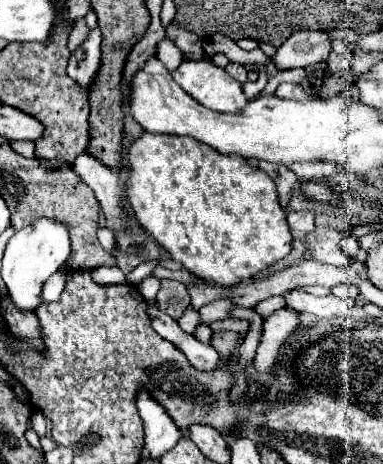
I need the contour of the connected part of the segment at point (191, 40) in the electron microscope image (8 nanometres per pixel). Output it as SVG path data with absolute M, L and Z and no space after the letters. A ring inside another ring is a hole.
M168 27L166 29L166 35L174 37L174 41L178 43L178 47L182 49L184 57L190 59L190 61L196 61L196 59L204 59L204 51L202 51L202 43L196 35L192 33L186 33L186 31L180 31L180 27Z

